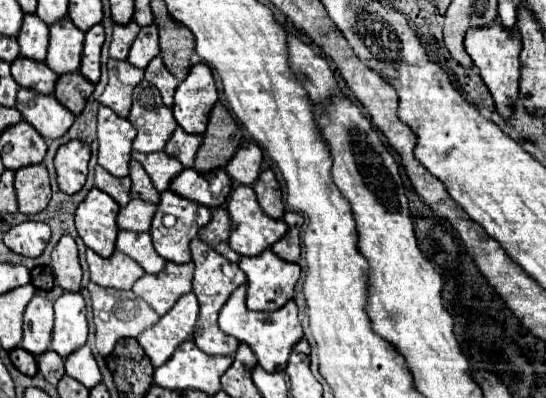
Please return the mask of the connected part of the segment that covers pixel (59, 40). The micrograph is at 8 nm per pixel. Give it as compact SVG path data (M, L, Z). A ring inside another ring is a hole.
M69 18L53 24L49 30L51 30L51 38L49 38L49 52L45 64L57 76L77 72L81 66L85 34L79 28L75 28Z

